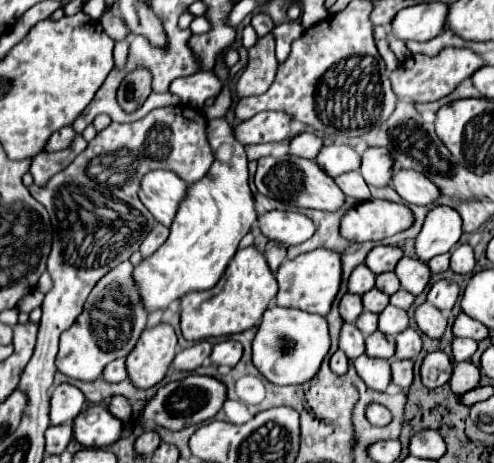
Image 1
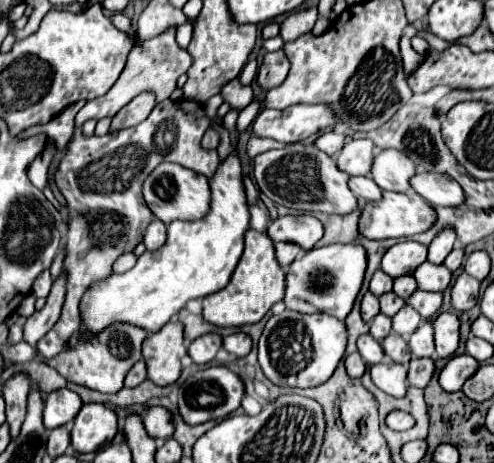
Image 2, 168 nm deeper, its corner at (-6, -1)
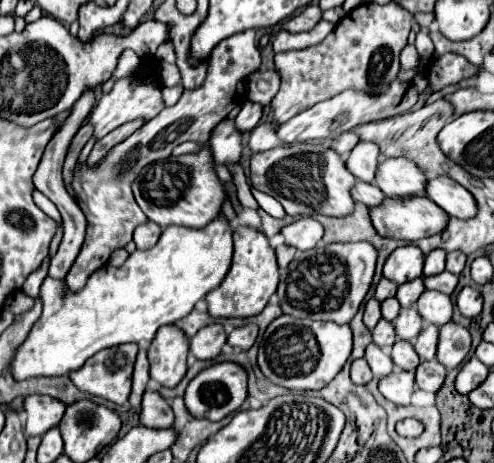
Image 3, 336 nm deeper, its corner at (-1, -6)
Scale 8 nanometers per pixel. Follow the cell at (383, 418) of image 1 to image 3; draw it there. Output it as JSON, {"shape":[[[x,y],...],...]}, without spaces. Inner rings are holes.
{"shape":[[[401,420],[397,424],[397,432],[399,436],[407,436],[407,438],[417,438],[419,434],[423,434],[423,424],[419,420]]]}

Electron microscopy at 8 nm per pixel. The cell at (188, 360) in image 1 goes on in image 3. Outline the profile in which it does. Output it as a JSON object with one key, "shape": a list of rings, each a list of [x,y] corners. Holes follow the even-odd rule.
{"shape":[[[209,324],[209,326],[203,326],[191,338],[191,352],[199,360],[211,360],[221,352],[225,342],[227,342],[227,334],[225,334],[223,326],[221,324]]]}

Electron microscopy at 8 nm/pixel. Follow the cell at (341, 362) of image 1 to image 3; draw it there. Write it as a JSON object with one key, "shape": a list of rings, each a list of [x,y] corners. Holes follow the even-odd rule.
{"shape":[[[365,358],[353,360],[353,364],[351,364],[351,380],[355,384],[367,384],[367,382],[371,382],[371,378],[373,378],[373,372],[371,372],[367,360]]]}

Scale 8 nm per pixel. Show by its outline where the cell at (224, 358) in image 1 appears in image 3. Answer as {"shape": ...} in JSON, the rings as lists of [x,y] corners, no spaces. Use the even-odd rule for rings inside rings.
{"shape":[[[245,324],[245,326],[235,328],[235,330],[229,334],[229,340],[227,340],[227,342],[229,342],[231,346],[241,348],[241,350],[249,350],[249,348],[253,346],[257,334],[259,334],[257,324]]]}

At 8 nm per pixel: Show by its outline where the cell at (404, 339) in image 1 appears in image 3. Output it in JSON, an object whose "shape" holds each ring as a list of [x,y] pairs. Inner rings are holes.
{"shape":[[[427,324],[417,336],[417,340],[413,342],[413,346],[421,356],[421,360],[433,360],[437,352],[437,342],[439,342],[439,328],[433,324]]]}

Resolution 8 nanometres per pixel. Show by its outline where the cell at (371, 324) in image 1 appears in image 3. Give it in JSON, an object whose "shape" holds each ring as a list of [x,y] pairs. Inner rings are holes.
{"shape":[[[381,318],[379,324],[373,330],[373,342],[381,348],[391,348],[397,342],[397,334],[395,334],[395,326],[393,322]]]}

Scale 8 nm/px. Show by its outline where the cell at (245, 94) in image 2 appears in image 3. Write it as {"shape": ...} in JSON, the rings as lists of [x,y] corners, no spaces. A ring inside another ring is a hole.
{"shape":[[[245,102],[245,106],[241,108],[241,112],[237,114],[235,118],[235,124],[241,132],[251,132],[253,128],[257,128],[259,120],[261,120],[261,114],[263,114],[263,106],[257,104],[257,102]]]}

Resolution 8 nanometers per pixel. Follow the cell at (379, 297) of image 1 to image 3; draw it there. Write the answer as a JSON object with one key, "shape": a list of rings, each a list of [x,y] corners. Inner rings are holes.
{"shape":[[[387,298],[387,300],[383,300],[383,302],[381,302],[383,318],[387,318],[389,322],[393,322],[393,320],[399,316],[399,310],[401,310],[401,306],[399,306],[397,298]]]}

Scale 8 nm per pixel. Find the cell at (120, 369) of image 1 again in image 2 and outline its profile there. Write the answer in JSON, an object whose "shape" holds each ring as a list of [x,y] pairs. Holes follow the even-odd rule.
{"shape":[[[138,361],[126,375],[124,379],[124,387],[136,387],[140,385],[142,381],[146,379],[146,367],[144,367],[144,361]]]}

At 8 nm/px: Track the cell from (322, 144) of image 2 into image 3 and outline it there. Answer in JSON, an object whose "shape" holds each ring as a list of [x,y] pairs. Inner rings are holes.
{"shape":[[[343,132],[341,136],[337,136],[331,144],[333,150],[337,150],[341,156],[349,156],[351,150],[355,148],[355,144],[359,144],[359,136],[355,132]]]}

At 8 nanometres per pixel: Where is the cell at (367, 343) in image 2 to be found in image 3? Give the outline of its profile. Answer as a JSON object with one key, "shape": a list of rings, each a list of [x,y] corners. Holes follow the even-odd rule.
{"shape":[[[369,344],[367,346],[365,360],[369,362],[375,378],[383,378],[383,376],[389,376],[393,372],[393,360],[391,360],[391,356],[387,352],[383,352],[377,344]]]}

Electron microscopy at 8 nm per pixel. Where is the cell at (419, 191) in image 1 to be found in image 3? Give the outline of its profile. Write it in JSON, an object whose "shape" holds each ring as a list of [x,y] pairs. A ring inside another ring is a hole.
{"shape":[[[437,176],[427,182],[427,196],[439,204],[449,216],[455,218],[473,218],[477,212],[477,204],[473,194],[451,180],[449,176]]]}

